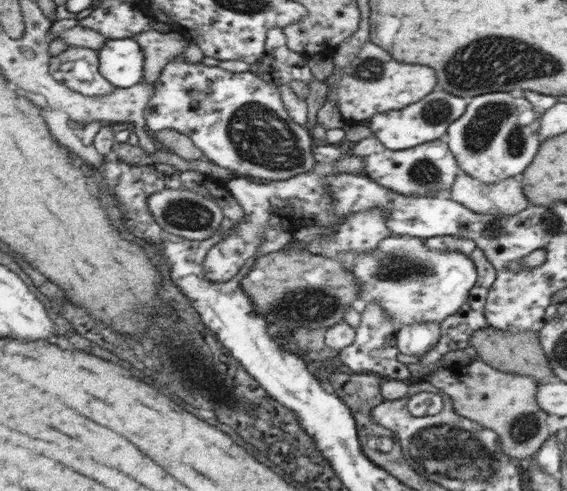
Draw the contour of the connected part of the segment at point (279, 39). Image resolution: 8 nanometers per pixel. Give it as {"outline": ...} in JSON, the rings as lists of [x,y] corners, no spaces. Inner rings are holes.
{"outline":[[[275,25],[267,31],[263,53],[255,68],[256,73],[262,75],[261,79],[277,86],[291,81],[308,84],[314,79],[307,62],[309,57],[293,52],[287,46],[283,28]]]}

